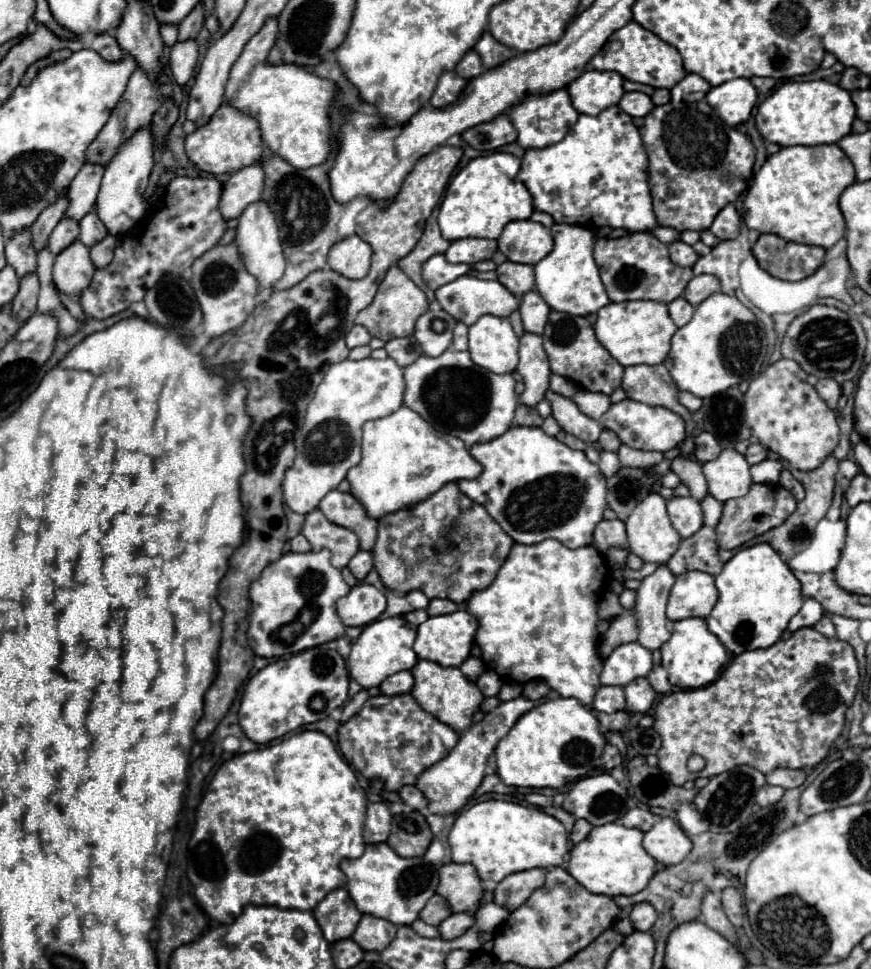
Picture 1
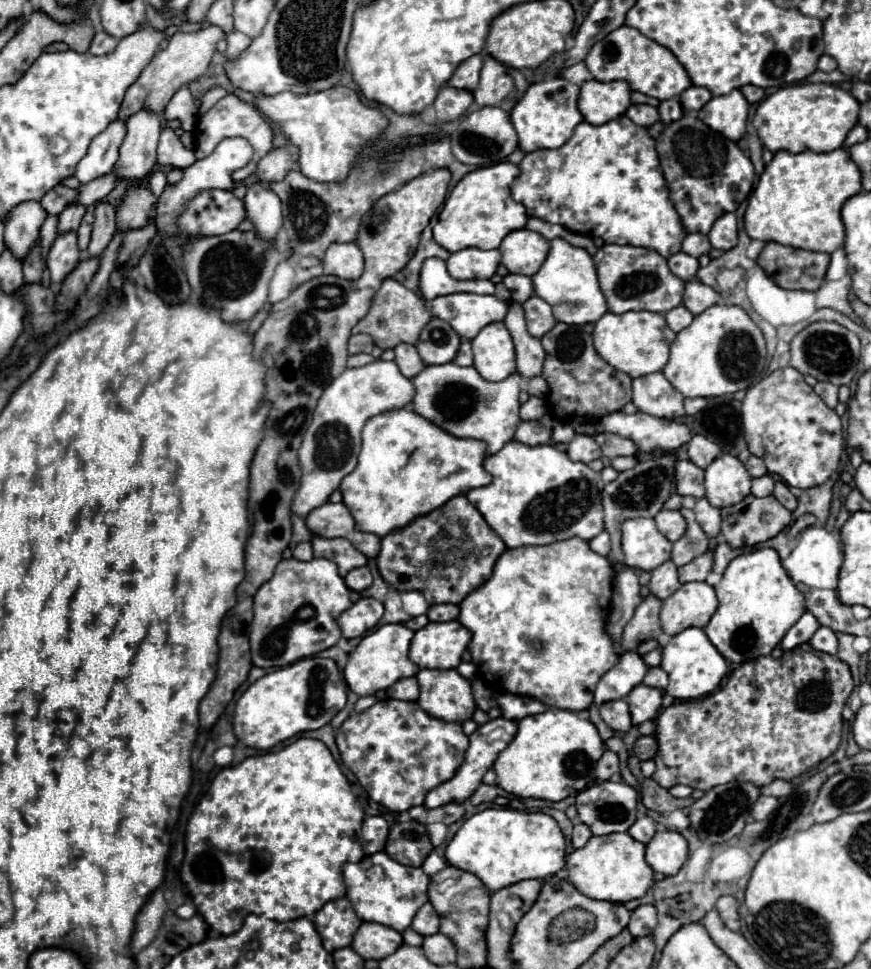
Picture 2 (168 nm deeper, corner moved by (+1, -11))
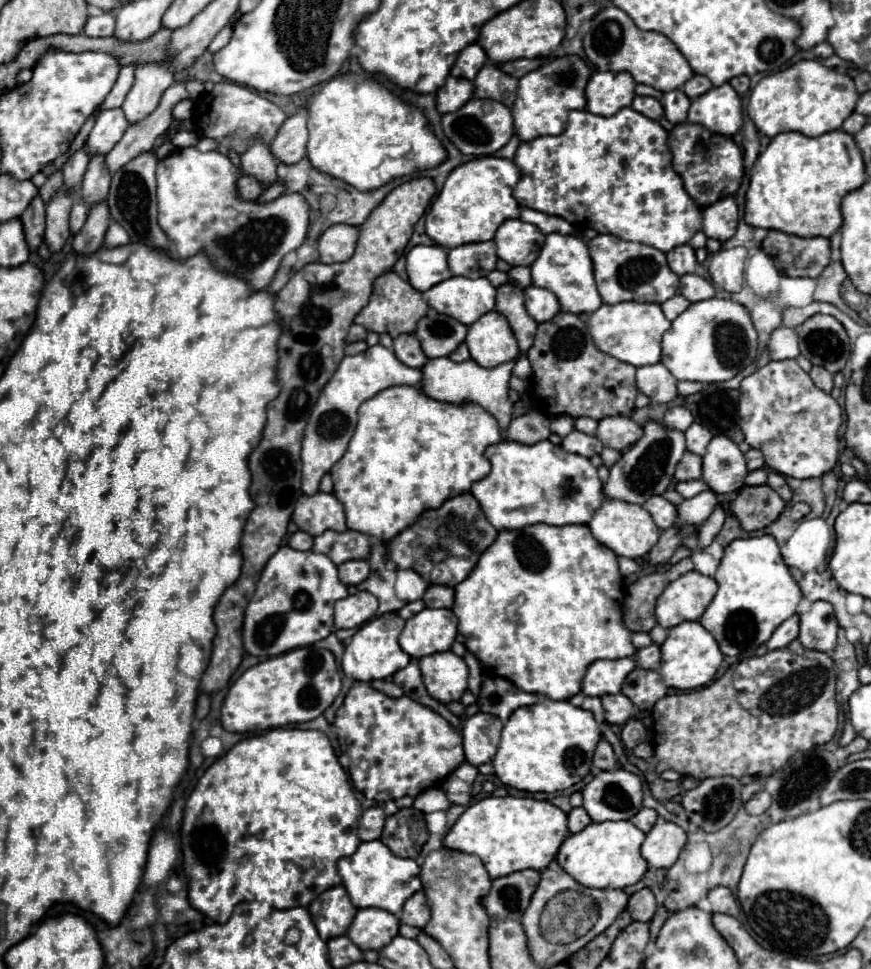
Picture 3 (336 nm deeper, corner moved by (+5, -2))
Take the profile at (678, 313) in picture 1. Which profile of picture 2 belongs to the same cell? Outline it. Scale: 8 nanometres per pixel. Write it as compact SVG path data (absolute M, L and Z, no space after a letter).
M678 305L676 309L672 309L672 311L668 311L666 313L666 321L668 321L668 327L672 329L672 331L682 331L684 327L688 327L690 323L692 323L692 319L694 319L694 315L684 307L684 305Z

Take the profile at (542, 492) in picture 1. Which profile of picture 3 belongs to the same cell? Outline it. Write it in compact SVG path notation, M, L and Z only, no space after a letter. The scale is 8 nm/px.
M504 438L498 444L492 444L486 448L486 458L492 464L492 472L486 478L474 482L470 492L480 502L488 522L496 530L520 530L532 524L552 524L552 526L588 524L592 514L604 502L602 482L592 462L588 458L582 458L580 454L566 452L562 446L556 446L550 440L542 440L538 444L526 446L526 444Z

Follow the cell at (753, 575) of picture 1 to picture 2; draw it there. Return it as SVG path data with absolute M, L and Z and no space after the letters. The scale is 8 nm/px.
M756 549L734 557L716 585L716 595L720 607L704 627L704 633L722 657L736 665L770 655L786 631L806 613L804 595L786 575L774 549Z

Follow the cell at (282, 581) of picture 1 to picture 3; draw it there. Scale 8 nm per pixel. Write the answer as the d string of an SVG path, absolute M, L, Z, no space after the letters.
M282 546L264 566L256 592L246 608L242 628L246 652L258 658L272 658L324 640L334 630L334 604L346 596L348 590L338 580L338 570L326 554Z

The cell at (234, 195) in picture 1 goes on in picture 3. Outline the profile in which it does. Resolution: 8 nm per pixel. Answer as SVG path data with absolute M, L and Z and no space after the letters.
M300 108L294 116L290 116L282 124L276 138L270 142L270 152L274 154L278 164L296 164L306 154L306 142L308 142L306 110Z

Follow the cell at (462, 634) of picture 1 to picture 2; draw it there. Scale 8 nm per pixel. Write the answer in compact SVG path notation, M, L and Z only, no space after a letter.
M458 621L428 623L418 629L410 643L410 659L418 667L456 669L470 641L470 631Z

